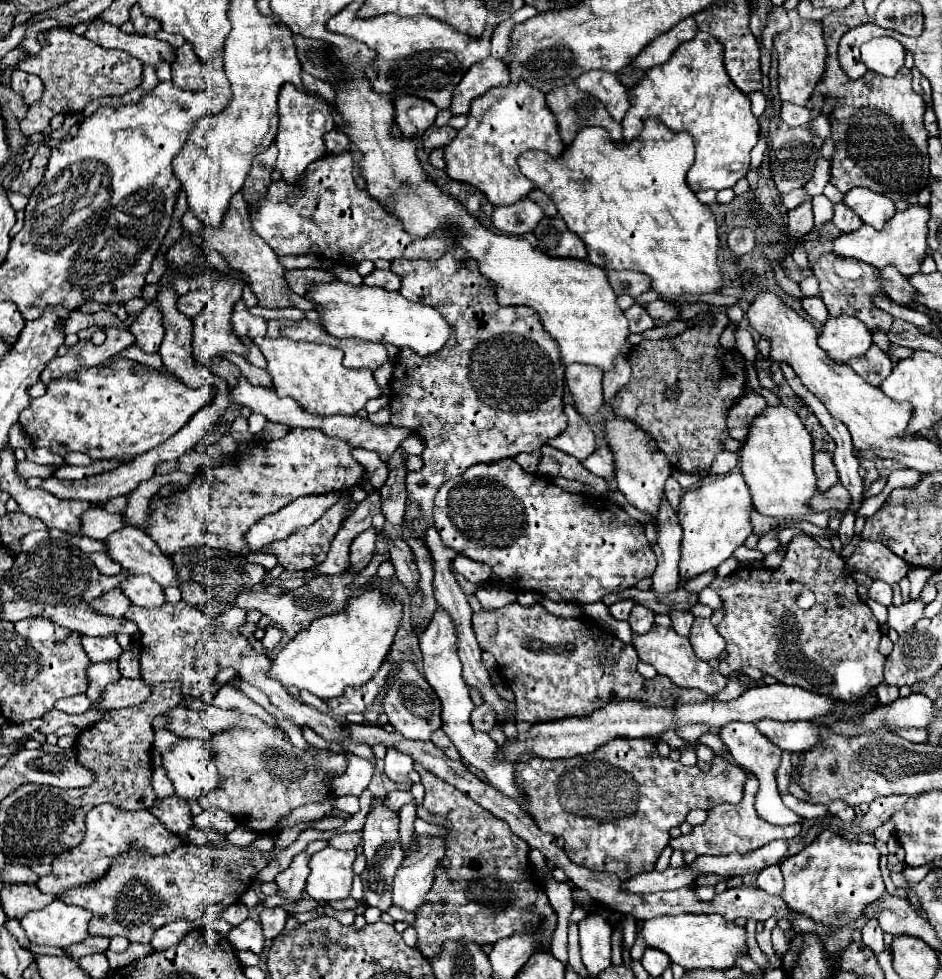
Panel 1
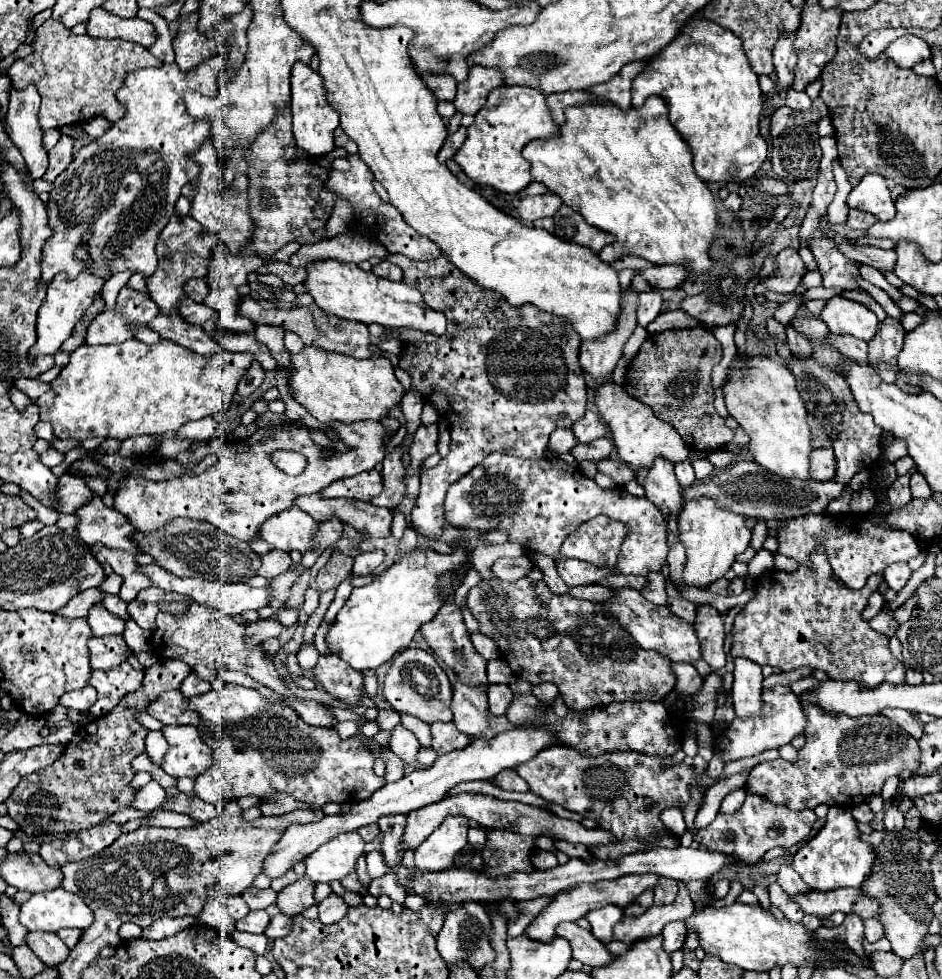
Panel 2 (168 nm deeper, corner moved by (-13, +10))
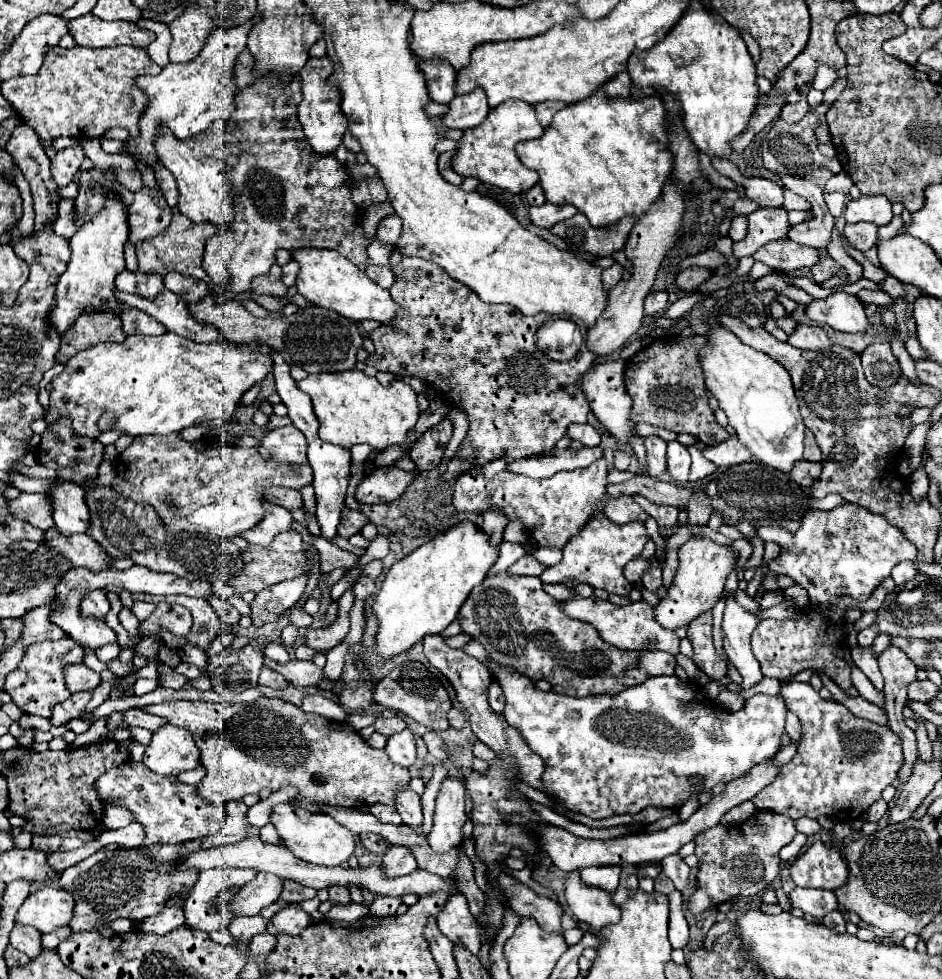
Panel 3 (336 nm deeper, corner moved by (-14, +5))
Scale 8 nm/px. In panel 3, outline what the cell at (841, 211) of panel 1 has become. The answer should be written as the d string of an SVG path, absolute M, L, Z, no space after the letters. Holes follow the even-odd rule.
M856 222L856 224L846 224L844 236L856 250L866 252L872 246L876 246L876 230L878 230L878 226L870 224L870 222Z

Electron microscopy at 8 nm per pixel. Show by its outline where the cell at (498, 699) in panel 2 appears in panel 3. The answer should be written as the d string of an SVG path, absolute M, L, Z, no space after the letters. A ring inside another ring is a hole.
M492 682L488 686L488 702L490 702L494 712L502 714L502 710L504 710L504 690L502 690L502 686L498 682Z

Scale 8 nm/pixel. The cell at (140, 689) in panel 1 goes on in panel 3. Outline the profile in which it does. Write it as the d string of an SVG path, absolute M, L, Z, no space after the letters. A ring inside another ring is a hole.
M68 666L66 670L66 682L68 690L80 692L80 690L94 690L100 684L100 674L92 672L88 666Z

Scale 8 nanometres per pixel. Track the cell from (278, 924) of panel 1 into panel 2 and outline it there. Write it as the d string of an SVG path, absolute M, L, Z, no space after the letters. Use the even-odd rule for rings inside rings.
M279 913L269 921L269 925L265 929L265 935L269 939L279 939L279 937L285 937L289 933L289 929L291 929L291 917Z

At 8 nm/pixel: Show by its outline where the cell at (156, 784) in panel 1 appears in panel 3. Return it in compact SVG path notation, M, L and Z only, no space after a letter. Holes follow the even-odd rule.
M106 806L106 808L104 808L102 824L108 826L110 830L124 828L124 826L128 826L128 824L132 824L132 822L134 822L134 814L132 814L132 810L122 808L122 806Z

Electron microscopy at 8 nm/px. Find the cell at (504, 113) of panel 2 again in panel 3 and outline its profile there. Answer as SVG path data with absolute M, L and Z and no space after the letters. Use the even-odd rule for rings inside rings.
M506 100L500 106L492 108L486 120L464 132L458 142L458 152L452 158L452 168L460 176L474 176L484 184L498 186L512 194L520 194L530 190L538 182L538 174L526 168L516 156L516 144L532 138L540 138L544 134L542 124L536 120L536 108L522 100Z

